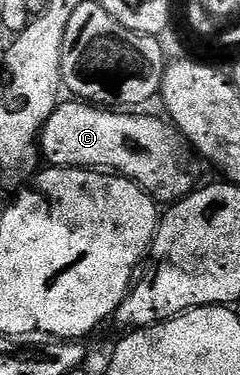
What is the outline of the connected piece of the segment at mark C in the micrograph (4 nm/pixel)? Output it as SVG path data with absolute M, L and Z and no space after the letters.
M84 100L62 101L43 124L39 154L50 167L62 170L100 168L130 178L154 200L172 204L193 193L193 170L189 167L190 147L176 126L164 117L152 118L145 112L118 112L98 108Z

